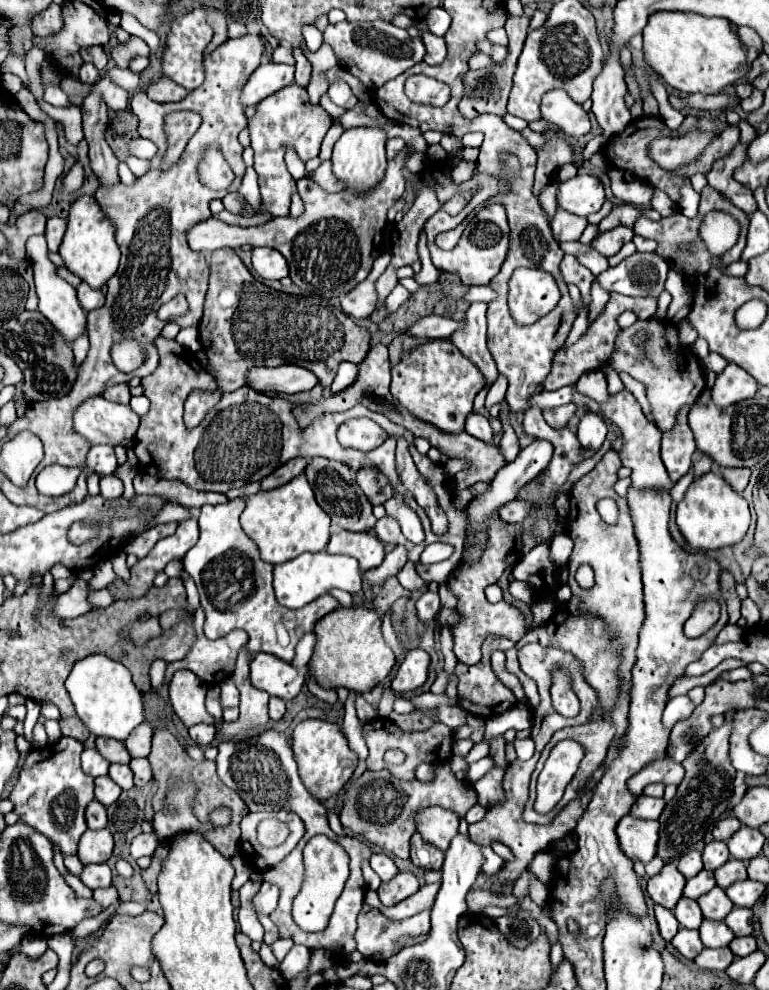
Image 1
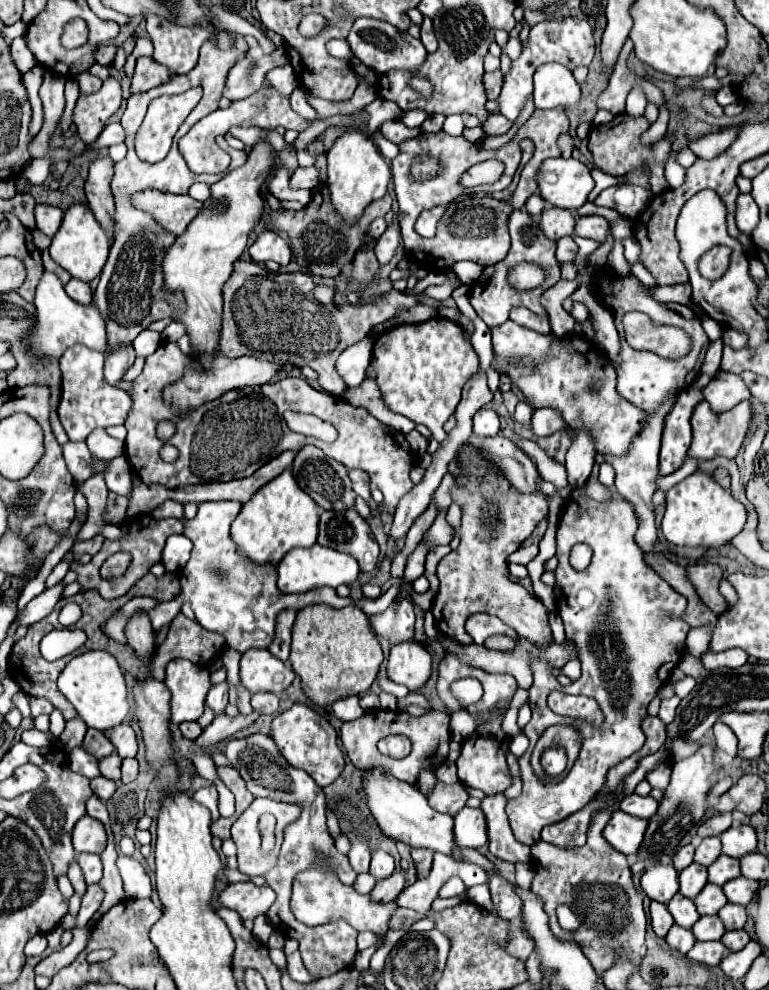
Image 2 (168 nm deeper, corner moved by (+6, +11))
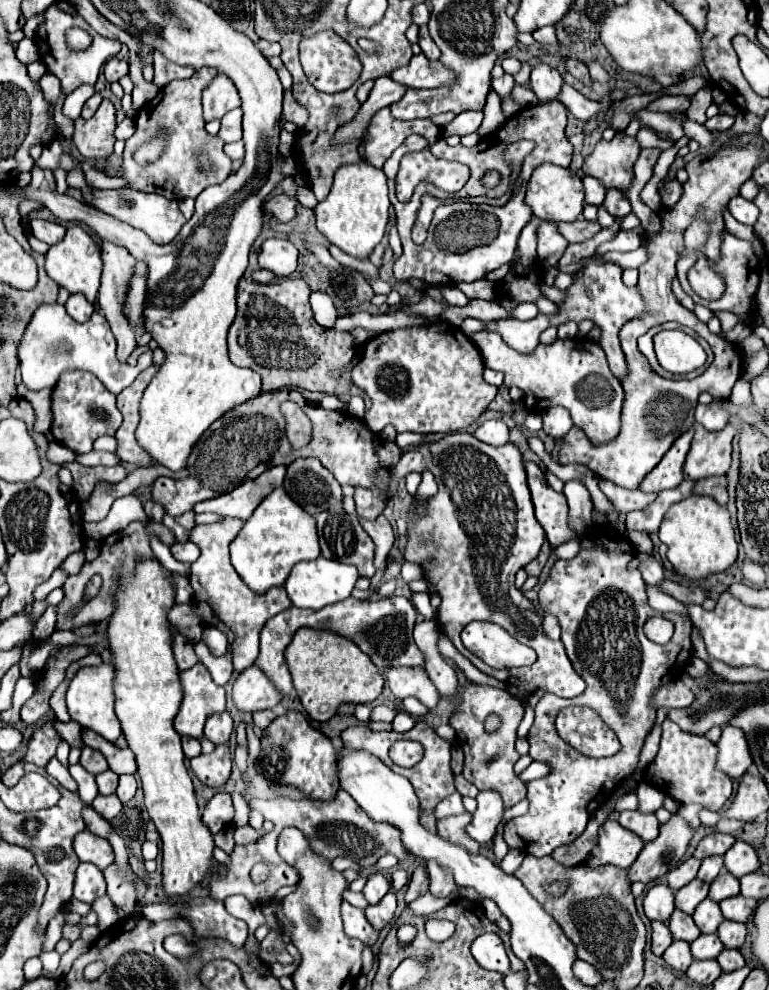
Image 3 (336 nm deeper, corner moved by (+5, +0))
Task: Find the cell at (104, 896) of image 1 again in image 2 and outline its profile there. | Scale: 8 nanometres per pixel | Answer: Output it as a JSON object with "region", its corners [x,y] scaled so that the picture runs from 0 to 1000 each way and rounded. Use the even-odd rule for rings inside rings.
{"region":[[[120,893],[114,895],[109,907],[107,907],[107,917],[101,921],[101,929],[99,929],[99,935],[112,935],[114,929],[122,925],[122,921],[127,921],[130,913],[135,909],[135,899],[130,893]]]}

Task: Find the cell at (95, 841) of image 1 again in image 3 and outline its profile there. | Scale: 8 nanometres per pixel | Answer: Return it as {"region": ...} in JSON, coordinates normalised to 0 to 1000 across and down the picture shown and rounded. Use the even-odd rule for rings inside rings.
{"region":[[[113,837],[100,841],[100,845],[95,849],[95,858],[98,858],[103,870],[116,870],[116,872],[126,874],[131,880],[139,878],[150,870],[150,864],[147,864],[142,849],[121,843]]]}

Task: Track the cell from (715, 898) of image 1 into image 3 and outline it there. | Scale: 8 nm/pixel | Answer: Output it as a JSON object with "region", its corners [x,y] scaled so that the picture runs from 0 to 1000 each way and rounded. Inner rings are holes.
{"region":[[[925,908],[912,910],[901,922],[901,928],[904,928],[912,942],[932,942],[932,936],[940,932],[935,912],[930,912]]]}

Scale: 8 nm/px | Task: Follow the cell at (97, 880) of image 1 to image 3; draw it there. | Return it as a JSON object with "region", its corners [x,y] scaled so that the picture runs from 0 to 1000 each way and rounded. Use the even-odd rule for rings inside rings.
{"region":[[[103,872],[98,880],[98,906],[108,912],[121,912],[137,904],[137,886],[118,872]]]}

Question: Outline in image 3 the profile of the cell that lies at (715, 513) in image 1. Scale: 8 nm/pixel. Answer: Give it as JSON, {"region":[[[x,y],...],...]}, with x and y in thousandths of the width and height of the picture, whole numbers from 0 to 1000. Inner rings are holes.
{"region":[[[899,500],[883,508],[875,508],[857,532],[857,544],[870,553],[867,563],[875,571],[875,577],[901,587],[940,579],[958,567],[958,546],[948,516],[938,510],[930,510],[925,502]]]}

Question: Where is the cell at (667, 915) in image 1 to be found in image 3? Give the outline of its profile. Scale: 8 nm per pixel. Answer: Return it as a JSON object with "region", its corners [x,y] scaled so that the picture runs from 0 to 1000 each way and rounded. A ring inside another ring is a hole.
{"region":[[[849,930],[849,932],[847,932],[847,938],[849,938],[847,961],[849,961],[852,965],[862,965],[862,963],[865,963],[865,959],[875,953],[875,946],[873,946],[873,942],[870,942],[867,934],[865,934],[865,932],[860,932],[860,930]]]}

